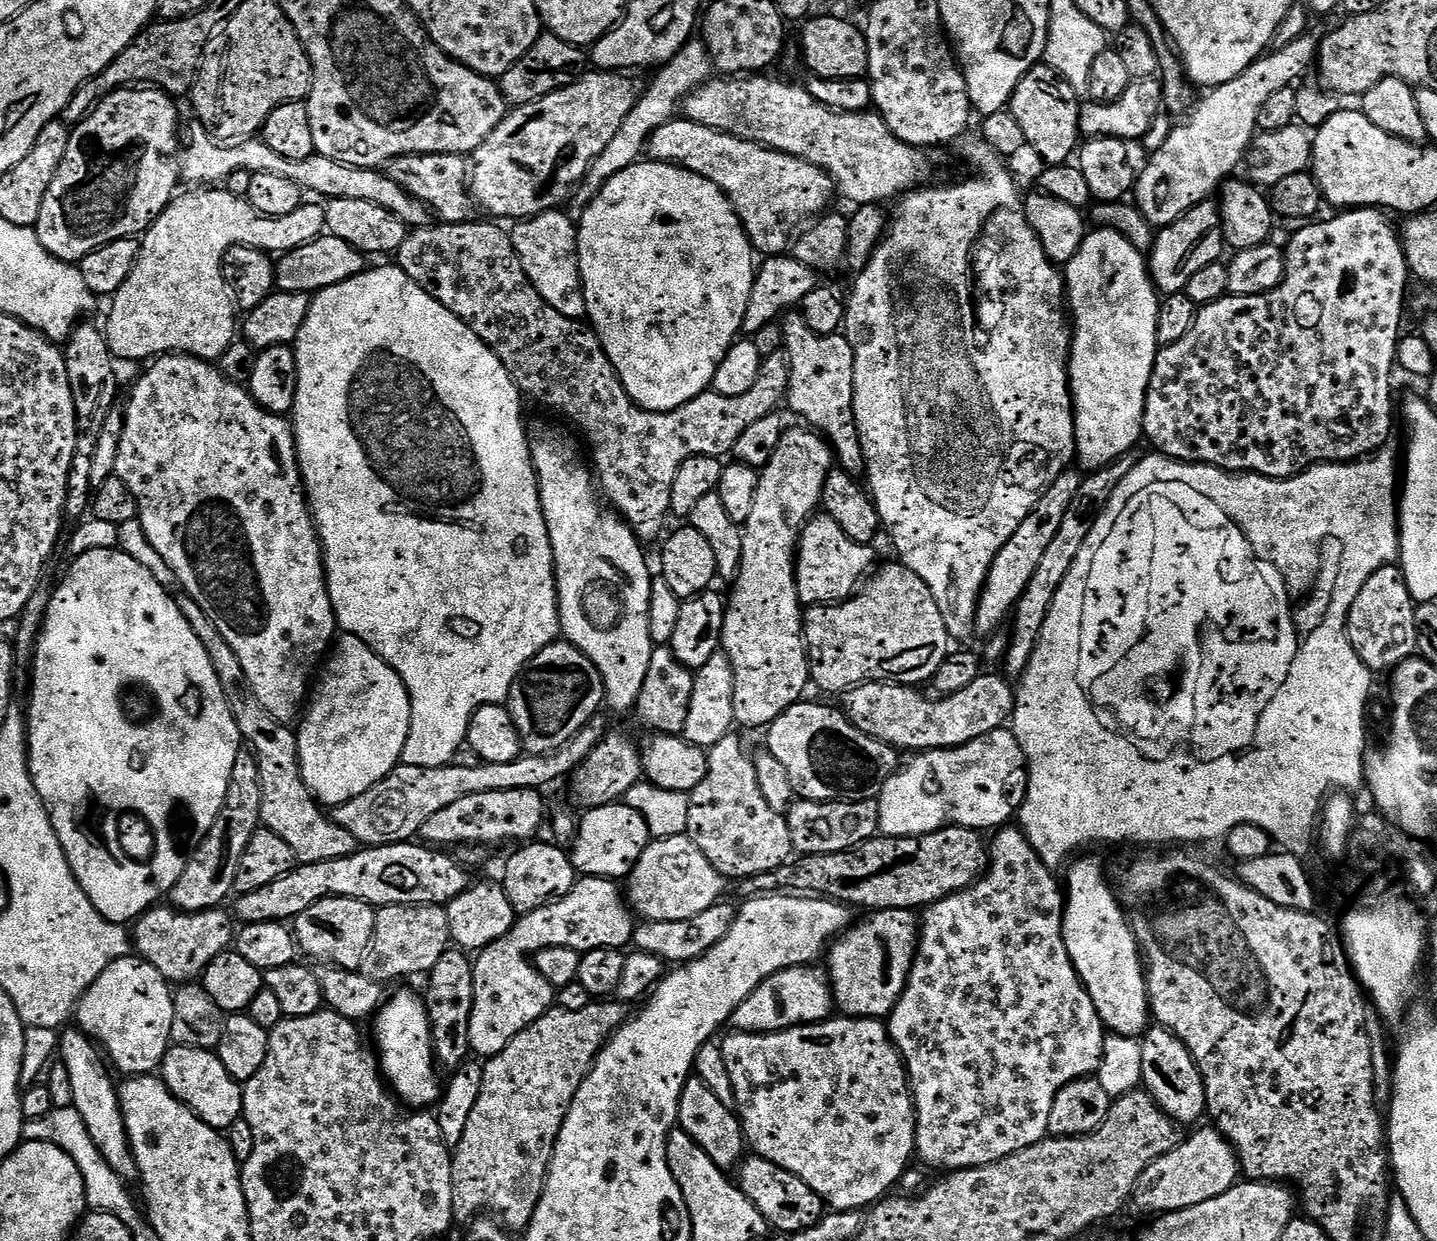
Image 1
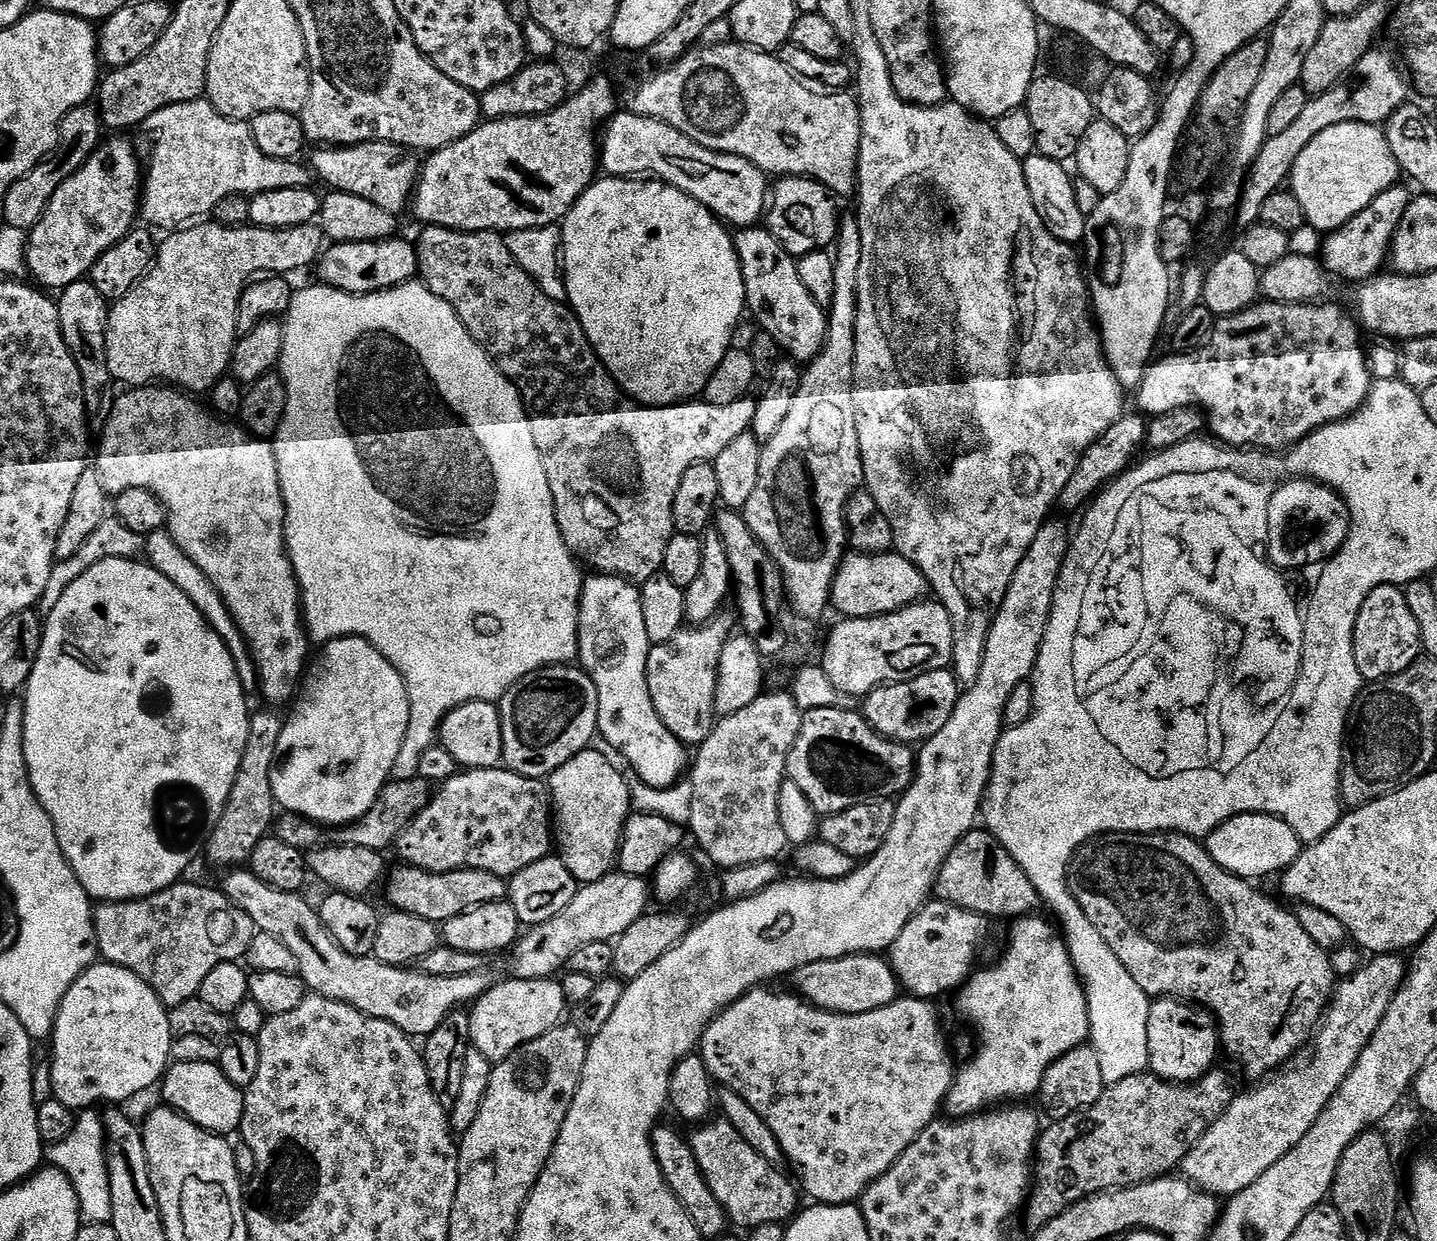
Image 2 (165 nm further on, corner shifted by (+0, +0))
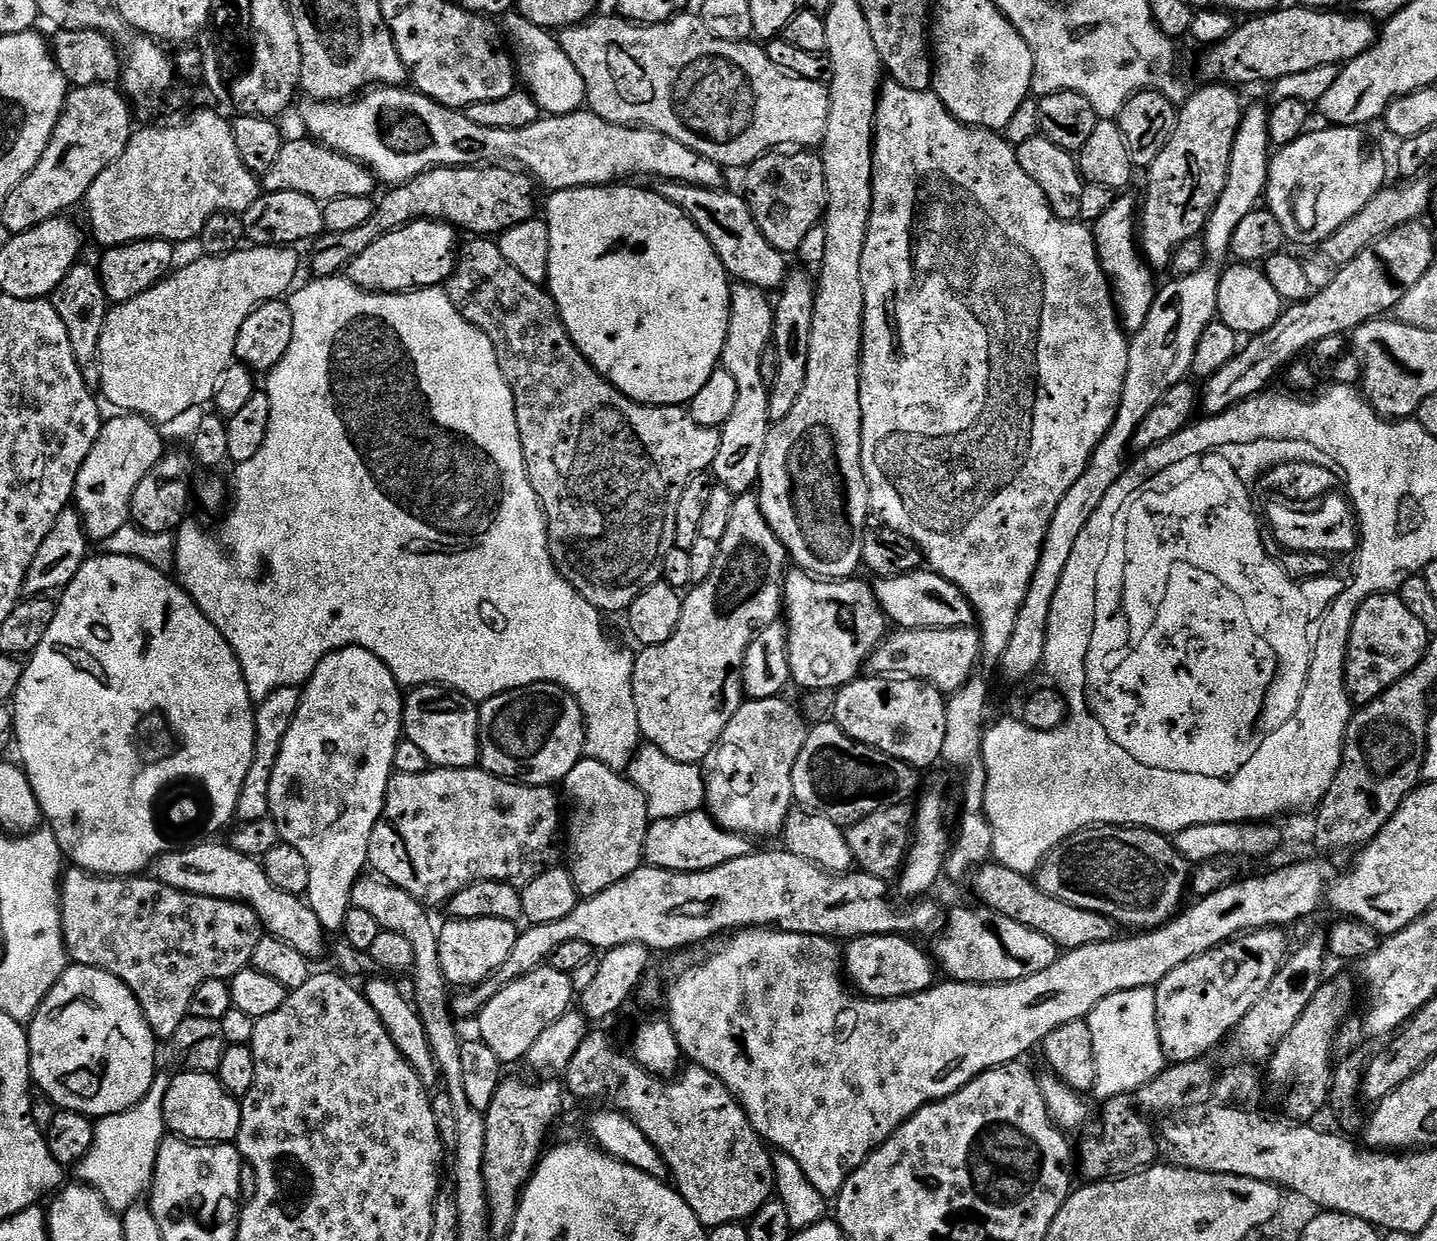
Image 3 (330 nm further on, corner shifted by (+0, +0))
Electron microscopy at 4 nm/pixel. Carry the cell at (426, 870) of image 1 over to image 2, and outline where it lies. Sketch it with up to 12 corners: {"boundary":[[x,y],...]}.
{"boundary":[[391,869],[389,905],[437,926],[508,900],[490,870]]}

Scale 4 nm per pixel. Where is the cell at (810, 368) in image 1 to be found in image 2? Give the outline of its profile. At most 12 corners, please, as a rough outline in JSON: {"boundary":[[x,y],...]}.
{"boundary":[[764,226],[735,233],[746,308],[811,362],[828,331],[791,256]]}

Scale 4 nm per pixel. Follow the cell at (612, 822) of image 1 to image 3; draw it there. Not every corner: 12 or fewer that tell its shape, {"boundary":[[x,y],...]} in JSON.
{"boundary":[[707,811],[652,820],[644,859],[705,872],[746,858],[749,837]]}

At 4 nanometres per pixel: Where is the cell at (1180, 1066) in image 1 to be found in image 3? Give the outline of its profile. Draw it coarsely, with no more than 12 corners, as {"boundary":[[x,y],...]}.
{"boundary":[[1258,928],[1156,985],[1165,1061],[1204,1060],[1284,967]]}

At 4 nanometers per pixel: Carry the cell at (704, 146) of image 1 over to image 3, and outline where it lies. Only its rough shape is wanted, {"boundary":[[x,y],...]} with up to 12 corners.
{"boundary":[[408,86],[308,102],[311,139],[384,186],[515,166],[549,193],[725,169],[591,110],[478,126]]}

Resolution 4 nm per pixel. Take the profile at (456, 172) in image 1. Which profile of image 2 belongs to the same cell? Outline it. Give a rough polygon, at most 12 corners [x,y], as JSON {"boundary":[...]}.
{"boundary":[[381,140],[320,146],[310,168],[325,189],[394,217],[422,167]]}

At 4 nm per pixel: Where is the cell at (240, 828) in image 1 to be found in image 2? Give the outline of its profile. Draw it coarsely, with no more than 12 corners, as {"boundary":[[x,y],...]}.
{"boundary":[[253,711],[246,750],[206,842],[220,869],[247,865],[278,812],[272,768],[284,720]]}

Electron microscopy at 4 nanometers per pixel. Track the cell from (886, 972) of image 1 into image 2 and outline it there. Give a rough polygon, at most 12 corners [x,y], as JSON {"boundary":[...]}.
{"boundary":[[944,900],[906,922],[890,963],[909,997],[959,989],[985,917]]}

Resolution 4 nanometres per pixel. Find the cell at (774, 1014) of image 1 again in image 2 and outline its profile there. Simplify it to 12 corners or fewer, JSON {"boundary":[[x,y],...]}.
{"boundary":[[880,954],[810,962],[792,973],[815,1008],[866,1014],[902,992]]}

